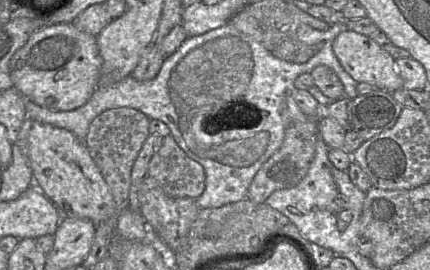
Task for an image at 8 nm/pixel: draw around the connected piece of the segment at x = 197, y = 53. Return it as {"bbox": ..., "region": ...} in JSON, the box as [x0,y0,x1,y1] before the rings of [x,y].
{"bbox":[26,20,358,209],"region":[[[346,20],[335,23],[324,31],[306,24],[300,25],[297,29],[298,40],[308,46],[317,46],[318,51],[305,63],[296,64],[274,57],[252,37],[228,23],[202,35],[187,37],[172,55],[165,58],[158,75],[152,80],[138,81],[130,75],[108,87],[97,87],[85,104],[68,111],[53,111],[32,101],[26,101],[26,117],[33,122],[66,129],[82,142],[85,142],[94,118],[109,109],[129,107],[143,112],[149,119],[161,120],[169,127],[170,134],[179,147],[205,170],[205,189],[196,199],[197,205],[201,209],[221,207],[248,196],[248,189],[254,176],[281,147],[286,129],[292,123],[304,122],[309,118],[301,111],[293,97],[296,89],[294,81],[300,74],[310,74],[319,65],[328,66],[342,82],[344,95],[350,99],[358,96],[358,83],[344,70],[332,48],[332,42],[344,30],[347,30]]]}

